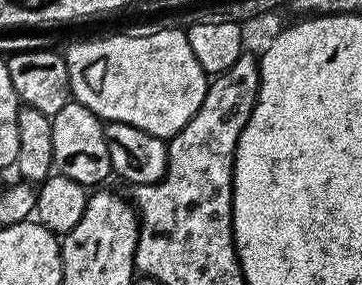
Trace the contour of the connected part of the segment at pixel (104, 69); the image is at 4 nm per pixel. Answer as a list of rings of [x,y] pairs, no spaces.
[[[158,29],[155,33],[138,33],[129,37],[122,33],[119,37],[102,37],[99,41],[78,41],[64,53],[66,65],[70,69],[70,92],[73,100],[88,107],[103,122],[115,121],[140,127],[148,135],[169,139],[182,131],[192,115],[200,111],[208,84],[208,74],[196,63],[192,47],[188,47],[185,32],[178,29]]]

